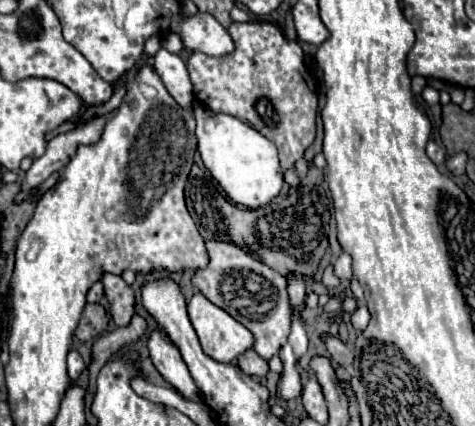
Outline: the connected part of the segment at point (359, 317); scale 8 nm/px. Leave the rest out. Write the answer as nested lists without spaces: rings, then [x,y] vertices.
[[[361,304],[361,306],[353,312],[351,324],[353,324],[353,328],[357,328],[357,330],[365,330],[365,328],[367,328],[367,324],[369,324],[369,310],[367,310],[365,304]]]

